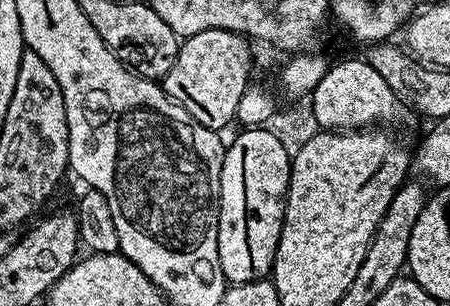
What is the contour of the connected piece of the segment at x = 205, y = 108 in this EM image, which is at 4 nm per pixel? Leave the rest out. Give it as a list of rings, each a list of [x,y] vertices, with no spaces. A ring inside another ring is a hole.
[[[208,30],[184,39],[178,45],[175,64],[165,73],[163,89],[175,104],[179,104],[189,117],[203,124],[209,130],[224,131],[224,126],[236,119],[239,100],[243,100],[245,91],[250,85],[249,69],[253,66],[253,54],[249,51],[250,39],[233,34],[230,30]]]

